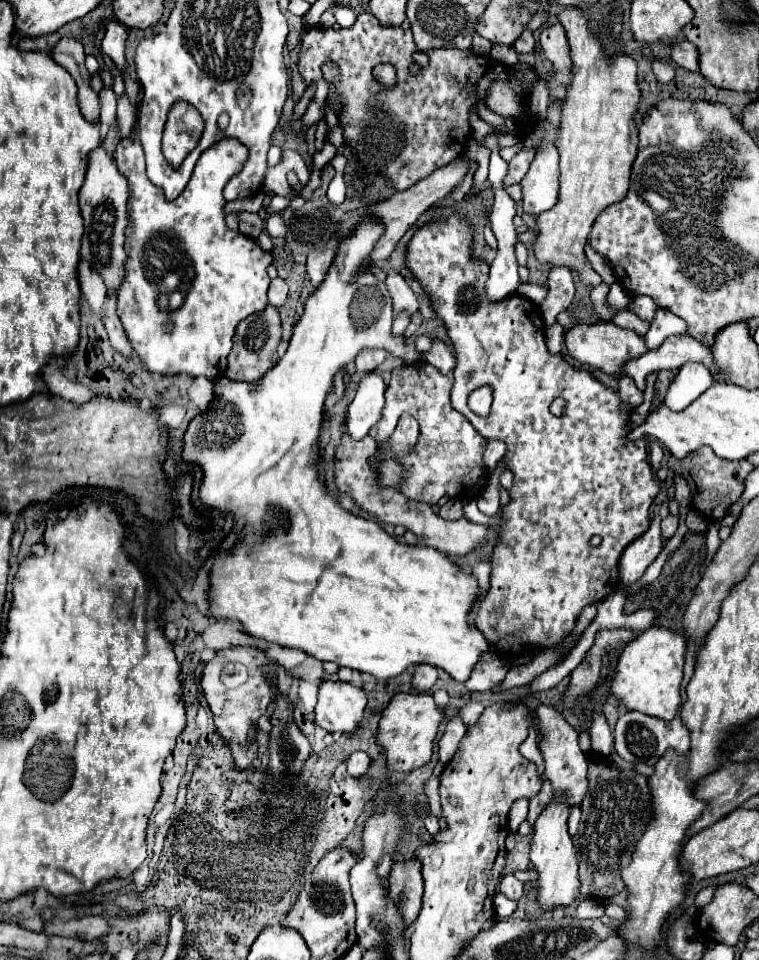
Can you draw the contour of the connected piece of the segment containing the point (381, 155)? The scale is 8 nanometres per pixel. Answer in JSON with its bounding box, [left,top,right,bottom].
[298,12,538,190]

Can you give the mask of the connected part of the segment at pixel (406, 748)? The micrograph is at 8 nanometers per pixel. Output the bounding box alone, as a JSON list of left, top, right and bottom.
[376,694,444,772]

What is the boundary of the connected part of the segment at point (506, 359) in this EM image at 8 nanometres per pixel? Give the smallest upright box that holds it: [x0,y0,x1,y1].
[406,214,660,658]

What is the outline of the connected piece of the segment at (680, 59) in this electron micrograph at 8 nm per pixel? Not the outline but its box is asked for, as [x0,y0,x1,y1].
[670,40,698,72]

